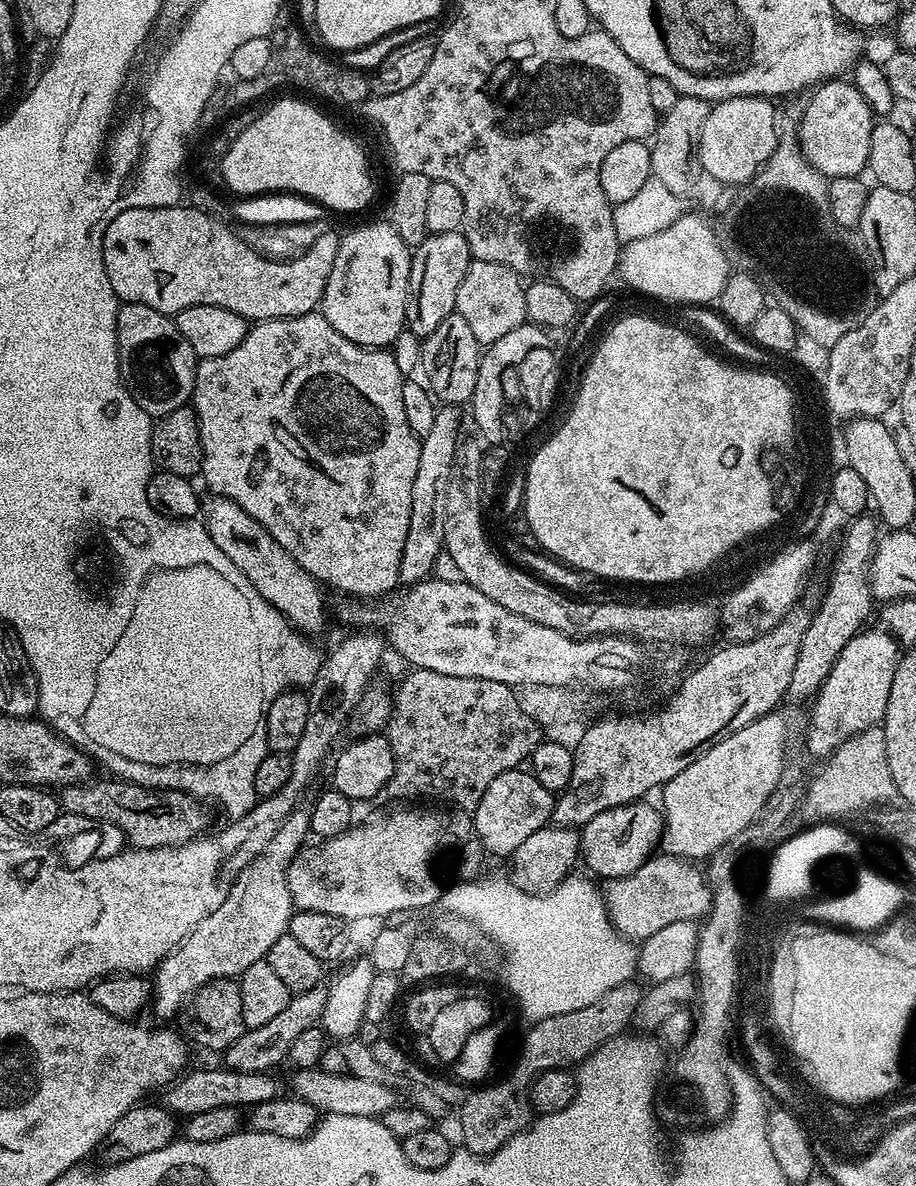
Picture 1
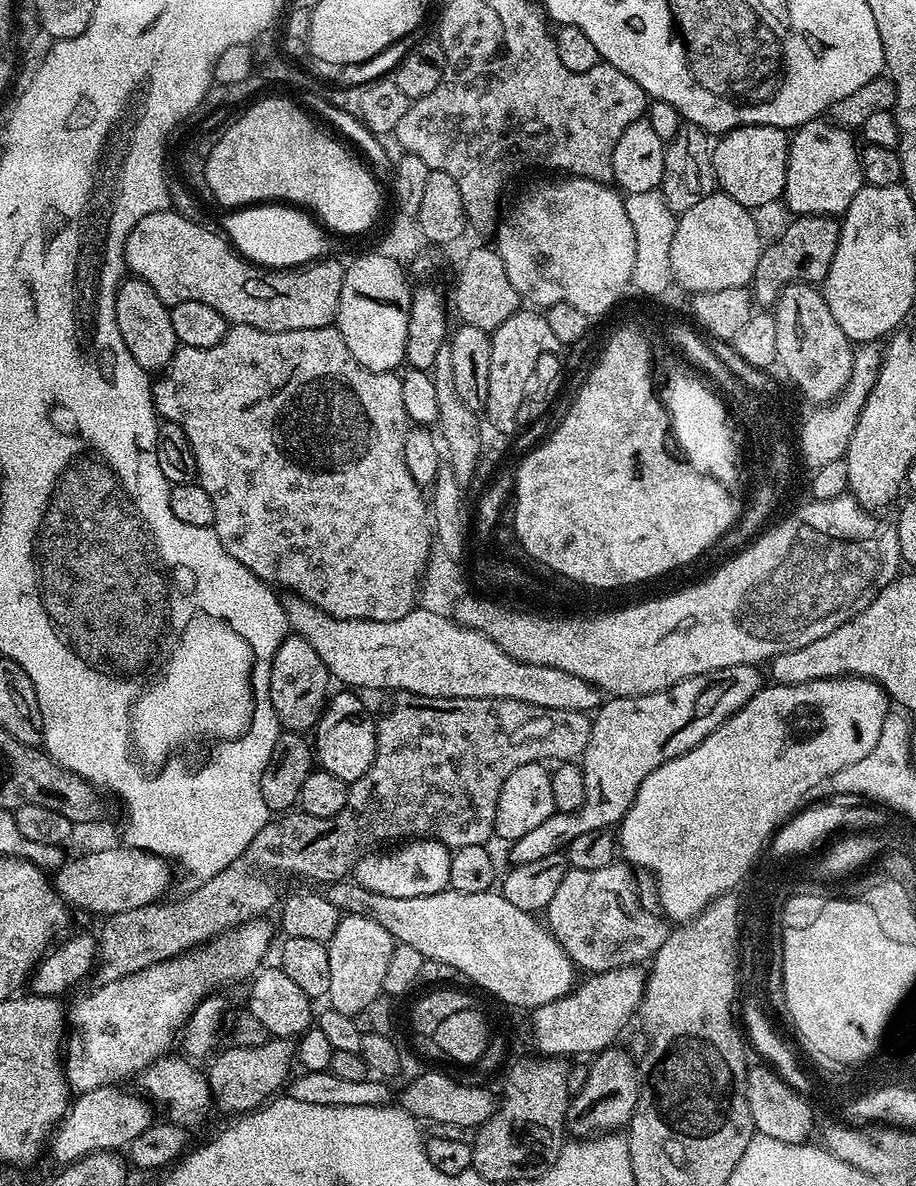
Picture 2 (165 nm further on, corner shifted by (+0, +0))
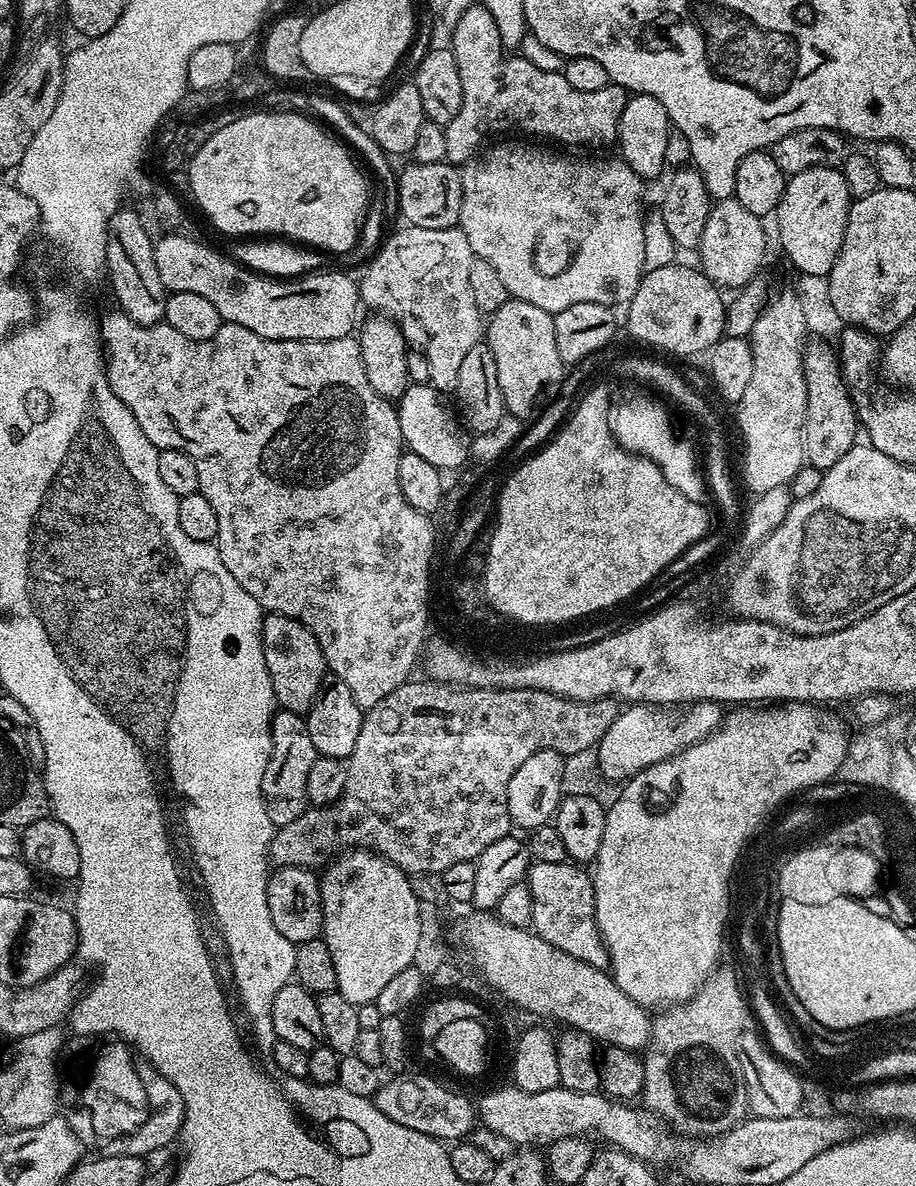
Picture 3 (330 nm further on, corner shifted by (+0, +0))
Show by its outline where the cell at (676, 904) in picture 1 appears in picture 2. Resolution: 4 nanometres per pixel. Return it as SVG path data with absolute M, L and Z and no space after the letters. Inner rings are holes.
M613 862L598 870L569 867L562 882L558 882L558 891L555 892L554 898L550 898L550 906L546 910L546 927L577 969L585 968L585 973L595 974L640 966L651 961L662 942L666 942L670 931L669 921L663 915L644 908L643 902L640 901L640 884L635 875L637 876L637 873L627 863Z

